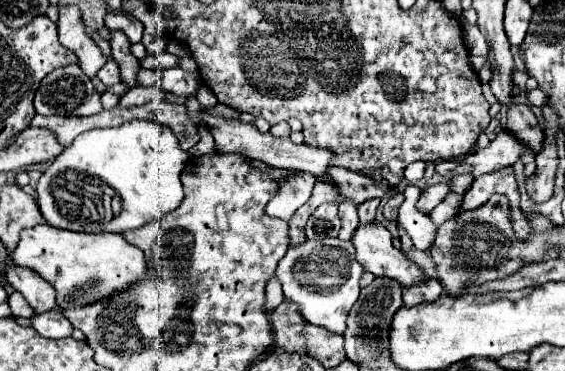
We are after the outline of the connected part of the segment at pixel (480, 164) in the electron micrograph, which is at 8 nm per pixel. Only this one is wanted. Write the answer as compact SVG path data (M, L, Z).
M503 129L485 149L477 149L475 153L469 153L463 159L439 161L437 173L445 177L473 173L475 177L479 177L483 173L491 173L495 169L517 163L525 151L527 151L527 145L519 141L511 131Z

